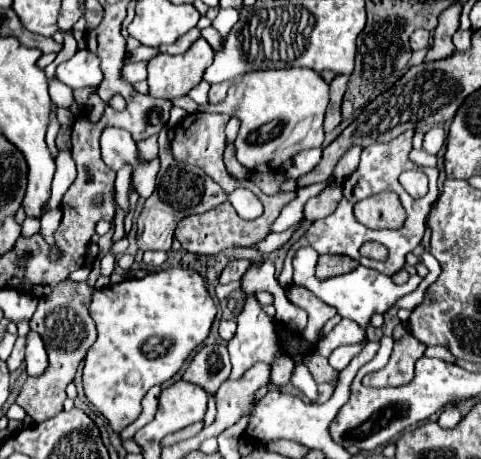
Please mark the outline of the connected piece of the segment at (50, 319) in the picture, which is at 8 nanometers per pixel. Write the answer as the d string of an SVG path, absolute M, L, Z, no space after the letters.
M64 280L62 284L54 286L48 296L42 296L38 302L38 308L30 320L30 328L38 332L44 340L48 352L48 368L42 376L28 376L16 398L16 404L24 408L24 412L34 422L48 420L62 410L62 404L66 400L66 386L74 380L80 360L86 356L88 348L96 340L96 326L88 314L92 292L94 290L86 282Z

